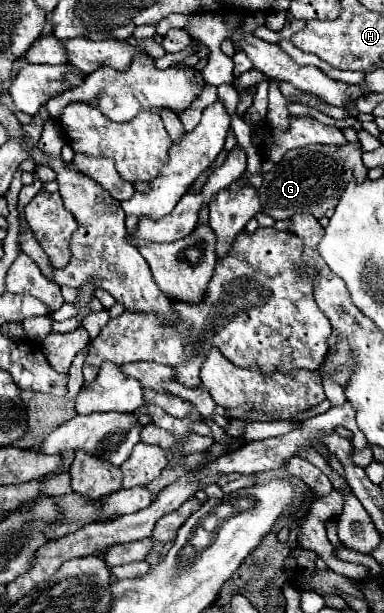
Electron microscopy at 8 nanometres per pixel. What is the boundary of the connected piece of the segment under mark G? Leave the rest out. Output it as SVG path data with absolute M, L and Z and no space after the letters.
M303 146L291 150L275 164L263 178L263 186L257 190L261 210L273 220L287 220L293 214L309 212L315 218L323 218L329 208L335 208L349 182L365 180L365 164L361 162L361 146Z

